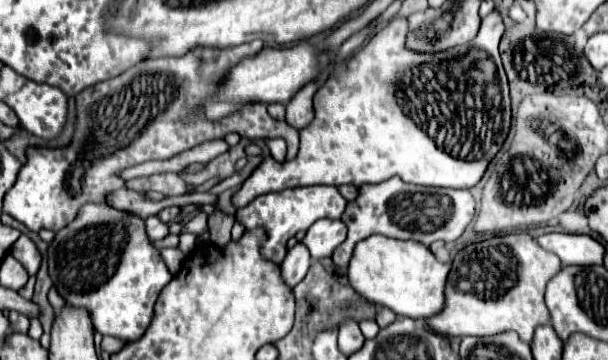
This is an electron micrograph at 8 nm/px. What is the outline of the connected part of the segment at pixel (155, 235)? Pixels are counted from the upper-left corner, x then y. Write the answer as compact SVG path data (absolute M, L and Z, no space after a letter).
M157 216L145 219L145 225L147 234L152 240L161 240L170 234L169 227L163 224Z

